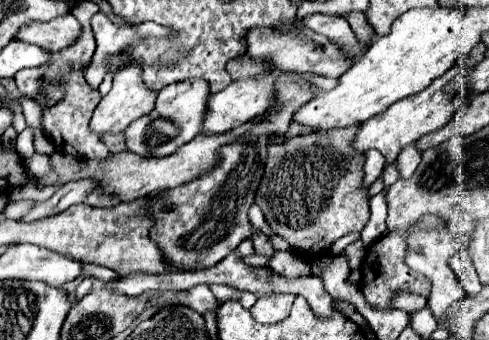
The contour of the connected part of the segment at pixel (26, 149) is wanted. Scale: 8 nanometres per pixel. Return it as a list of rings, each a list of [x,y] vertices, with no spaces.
[[[26,126],[16,138],[16,150],[20,150],[20,154],[24,158],[30,158],[34,154],[34,140],[32,140],[32,136],[34,136],[34,130],[30,126]]]

